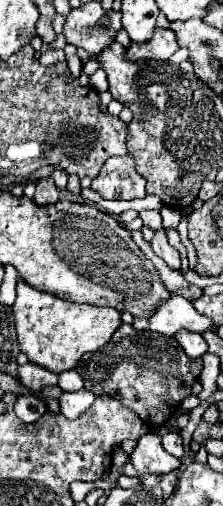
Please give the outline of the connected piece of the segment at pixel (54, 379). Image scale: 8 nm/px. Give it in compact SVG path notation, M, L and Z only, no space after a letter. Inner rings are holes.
M22 365L18 367L18 381L32 389L32 391L40 391L42 387L50 387L50 385L56 385L58 383L58 375L54 373L46 373L46 369L38 367L38 365Z

